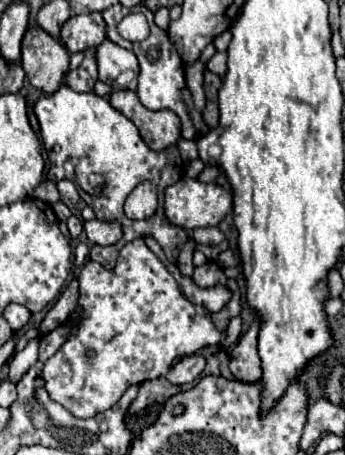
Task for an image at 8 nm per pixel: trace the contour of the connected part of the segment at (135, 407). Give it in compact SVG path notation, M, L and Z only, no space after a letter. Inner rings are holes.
M158 377L158 379L152 379L152 381L144 381L140 385L140 393L138 397L134 399L134 403L130 405L130 413L138 413L154 403L164 403L168 397L180 393L184 387L180 385L172 385L166 377Z

